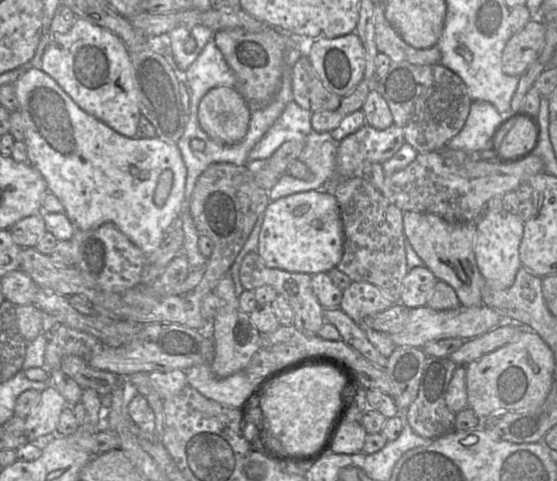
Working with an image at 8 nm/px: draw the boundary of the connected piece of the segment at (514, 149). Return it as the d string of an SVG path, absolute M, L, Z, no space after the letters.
M519 118L504 136L496 152L501 158L513 158L529 150L535 139L534 125L526 118Z

